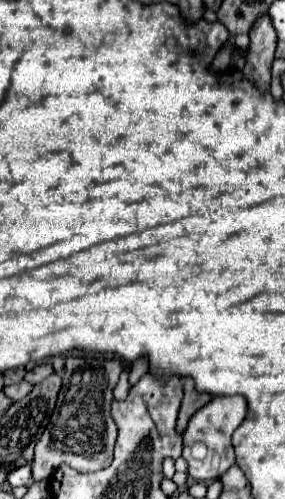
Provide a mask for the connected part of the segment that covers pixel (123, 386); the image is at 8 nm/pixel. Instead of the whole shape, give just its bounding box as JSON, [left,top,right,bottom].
[114,369,130,399]

